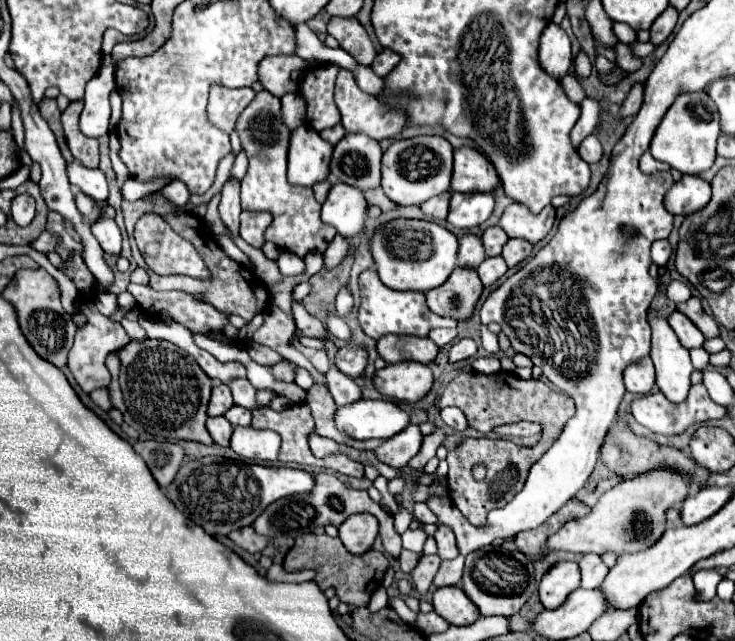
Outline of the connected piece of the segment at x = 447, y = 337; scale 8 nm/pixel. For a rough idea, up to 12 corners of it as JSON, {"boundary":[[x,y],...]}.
{"boundary":[[434,328],[430,338],[438,348],[454,342],[456,330]]}

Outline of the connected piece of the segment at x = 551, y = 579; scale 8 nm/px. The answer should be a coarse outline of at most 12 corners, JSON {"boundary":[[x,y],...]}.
{"boundary":[[558,562],[540,580],[540,602],[558,608],[580,588],[578,564]]}

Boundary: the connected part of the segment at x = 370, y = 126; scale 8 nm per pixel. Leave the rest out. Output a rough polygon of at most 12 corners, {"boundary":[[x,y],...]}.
{"boundary":[[340,68],[336,106],[346,132],[394,138],[406,124]]}

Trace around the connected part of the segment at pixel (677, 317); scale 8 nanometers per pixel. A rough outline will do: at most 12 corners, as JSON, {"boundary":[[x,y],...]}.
{"boundary":[[678,310],[668,318],[682,346],[700,348],[704,336]]}

